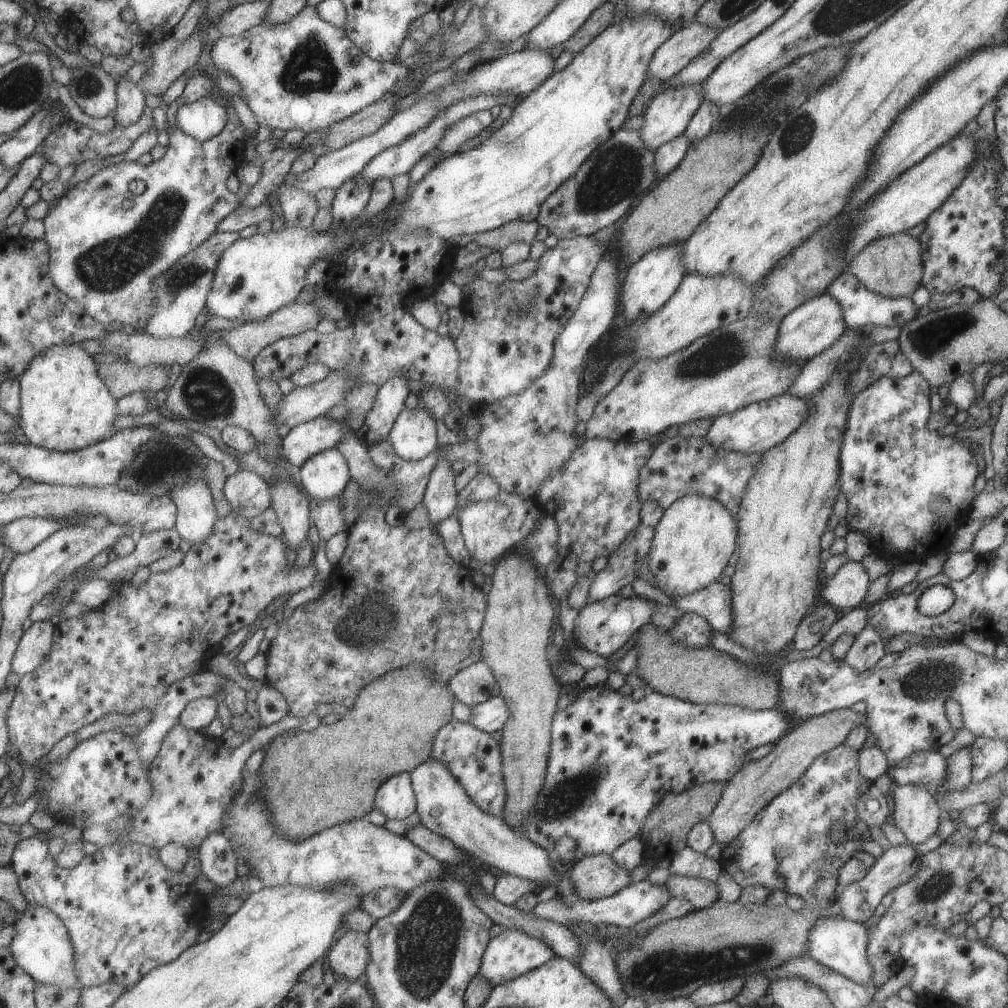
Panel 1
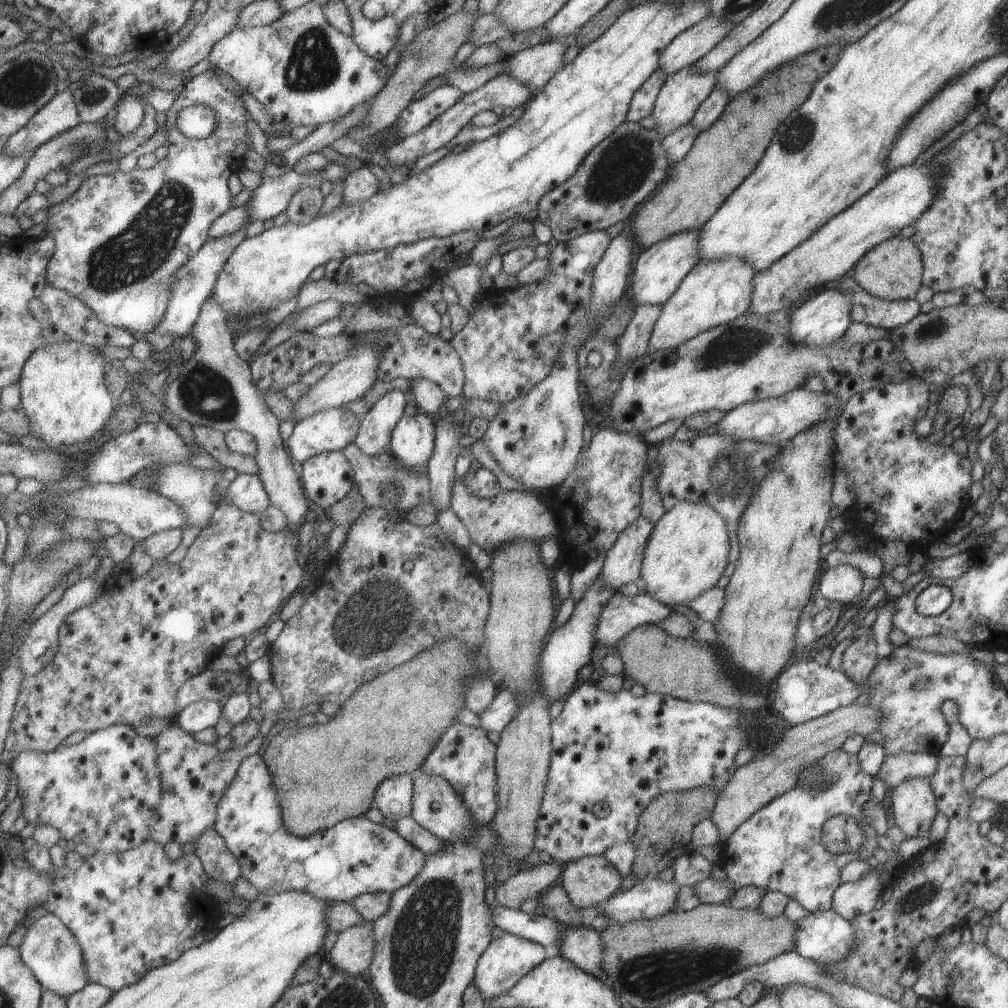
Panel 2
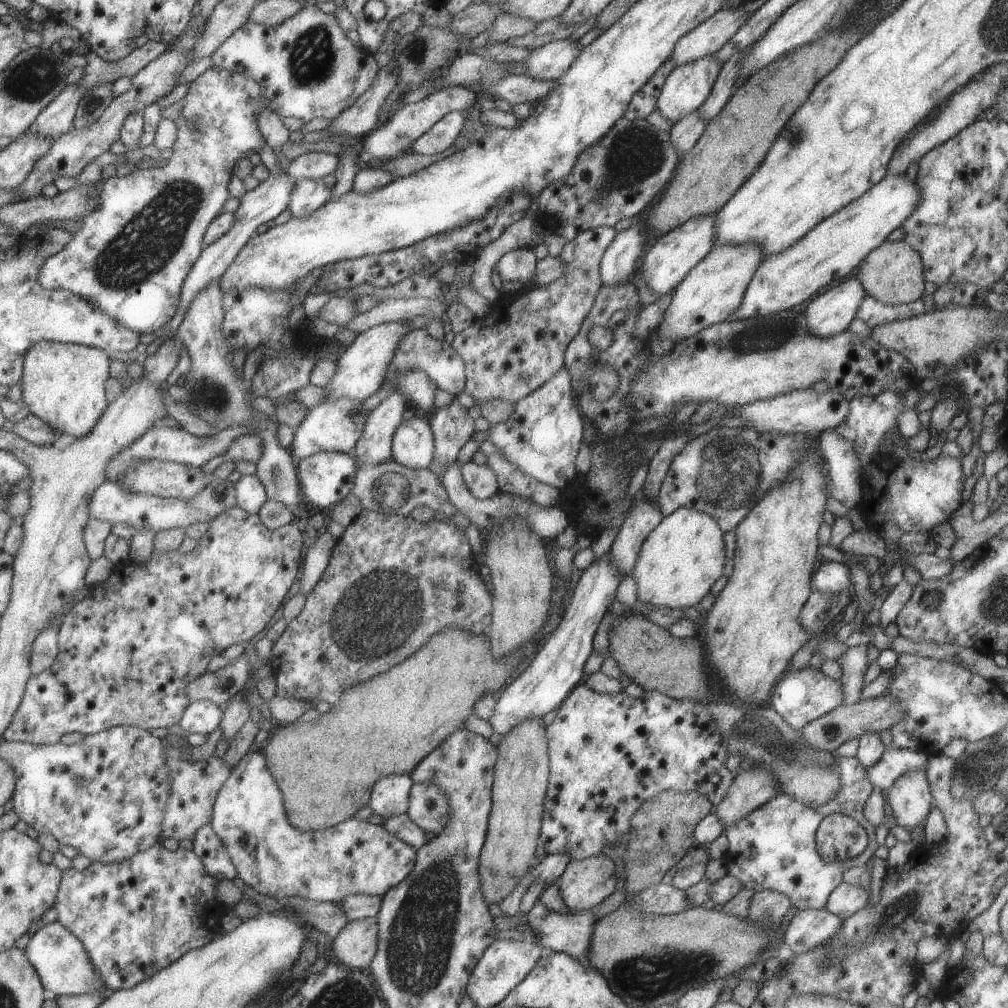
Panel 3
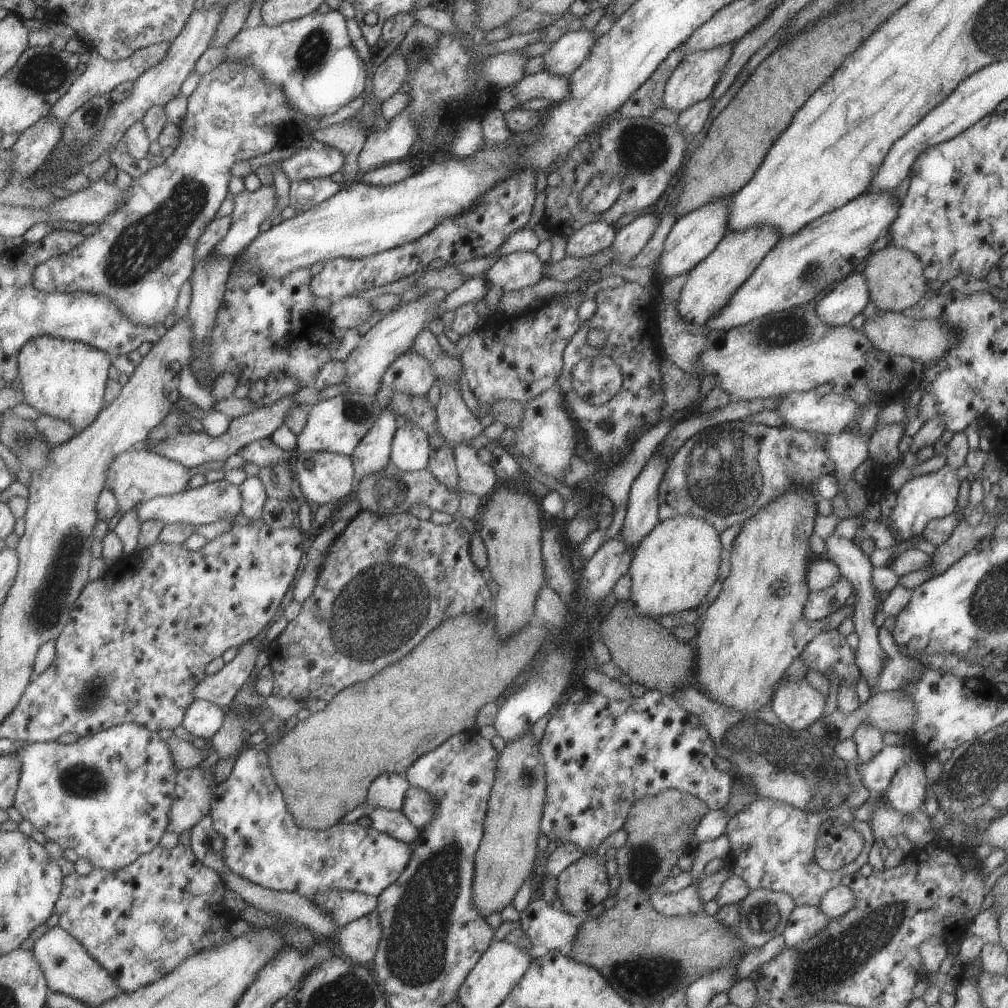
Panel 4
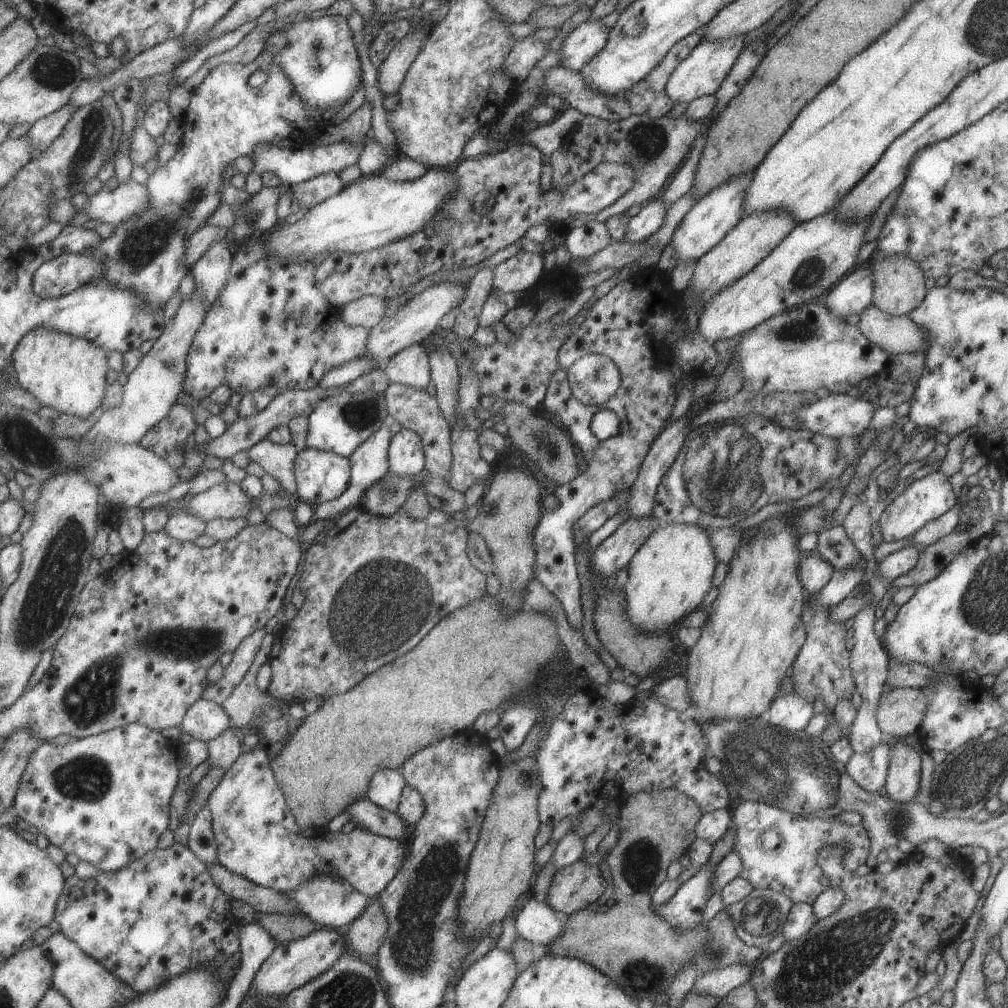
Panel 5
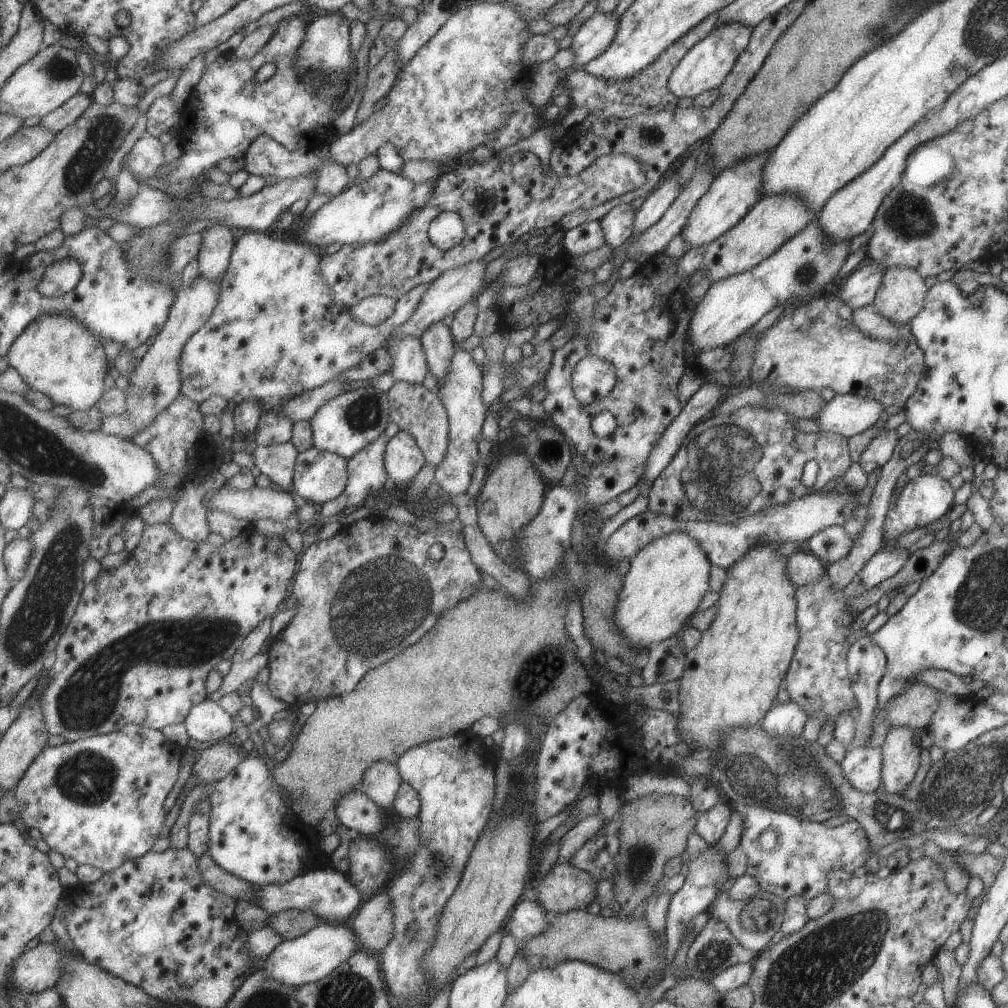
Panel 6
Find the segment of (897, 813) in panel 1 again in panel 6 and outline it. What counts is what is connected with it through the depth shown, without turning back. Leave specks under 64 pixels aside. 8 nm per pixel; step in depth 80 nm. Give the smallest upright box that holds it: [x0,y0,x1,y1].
[881,726,921,795]

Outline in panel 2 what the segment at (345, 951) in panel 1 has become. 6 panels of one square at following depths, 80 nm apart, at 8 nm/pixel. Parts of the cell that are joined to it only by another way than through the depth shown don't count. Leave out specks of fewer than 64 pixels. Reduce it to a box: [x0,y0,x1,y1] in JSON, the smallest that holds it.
[325,921,374,976]

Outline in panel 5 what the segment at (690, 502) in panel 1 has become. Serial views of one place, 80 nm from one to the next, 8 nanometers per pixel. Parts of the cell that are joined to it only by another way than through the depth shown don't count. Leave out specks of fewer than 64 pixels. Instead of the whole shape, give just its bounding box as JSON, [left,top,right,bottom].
[624,523,717,634]

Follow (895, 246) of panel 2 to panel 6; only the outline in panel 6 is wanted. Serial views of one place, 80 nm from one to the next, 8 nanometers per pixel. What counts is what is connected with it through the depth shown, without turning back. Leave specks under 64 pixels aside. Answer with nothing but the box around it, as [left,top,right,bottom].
[873,266,927,324]

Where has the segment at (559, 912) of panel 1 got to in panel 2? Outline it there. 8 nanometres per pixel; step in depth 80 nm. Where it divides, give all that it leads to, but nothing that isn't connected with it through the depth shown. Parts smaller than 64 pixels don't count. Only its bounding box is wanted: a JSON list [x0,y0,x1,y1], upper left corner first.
[594,879,678,924]

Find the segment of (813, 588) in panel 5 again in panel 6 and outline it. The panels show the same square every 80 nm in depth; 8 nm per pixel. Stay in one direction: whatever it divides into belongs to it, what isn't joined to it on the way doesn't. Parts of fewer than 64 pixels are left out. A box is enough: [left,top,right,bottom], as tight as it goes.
[785,550,826,586]

